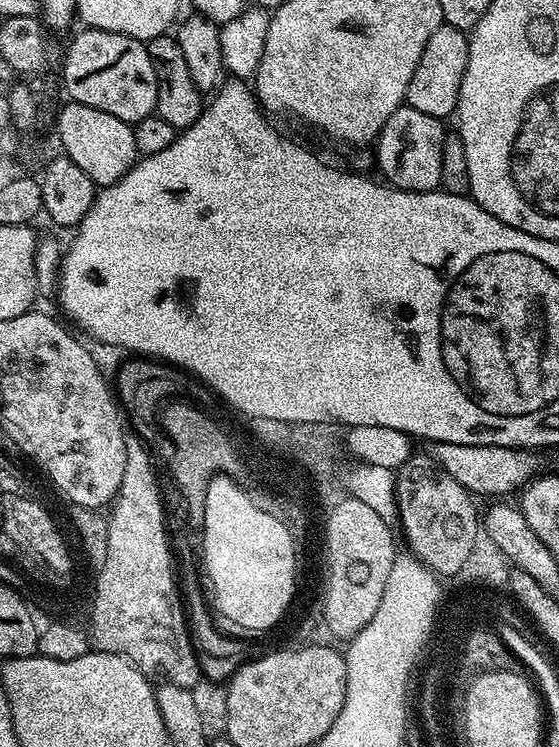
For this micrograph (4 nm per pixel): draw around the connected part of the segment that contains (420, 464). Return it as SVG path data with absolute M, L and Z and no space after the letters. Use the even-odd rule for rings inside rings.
M411 458L395 470L399 527L404 528L411 555L435 572L437 577L455 577L470 557L477 537L482 532L482 520L476 516L474 496L429 458Z

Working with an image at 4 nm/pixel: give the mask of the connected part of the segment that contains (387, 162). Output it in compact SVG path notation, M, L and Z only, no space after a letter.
M407 106L394 110L394 114L386 118L386 126L382 126L374 141L376 164L385 176L381 177L391 187L407 192L437 191L441 187L442 178L442 146L446 135L444 124L441 117L422 114L422 110Z

